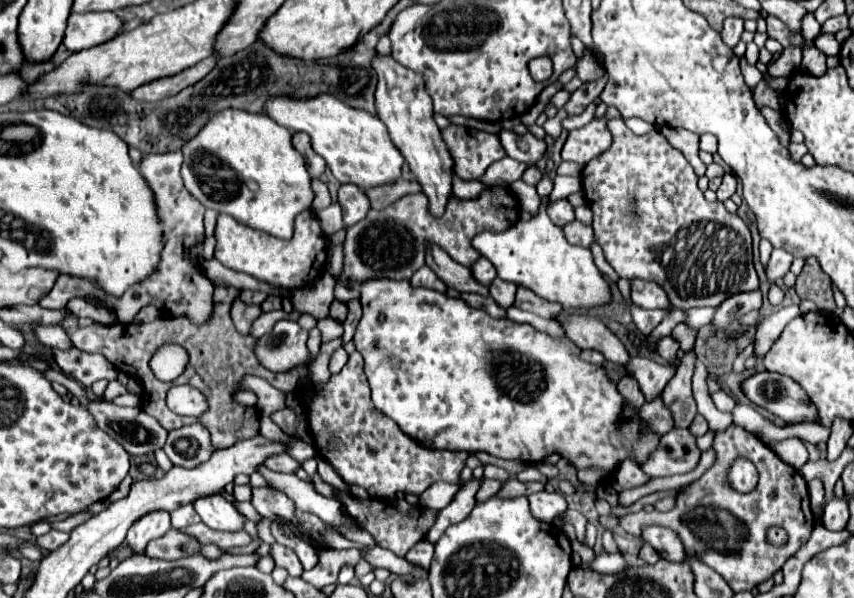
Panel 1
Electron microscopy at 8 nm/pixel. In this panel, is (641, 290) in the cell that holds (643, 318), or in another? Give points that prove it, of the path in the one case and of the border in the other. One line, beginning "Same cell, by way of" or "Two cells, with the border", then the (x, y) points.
Two cells, with the border (631, 302), (645, 309), (671, 311)

